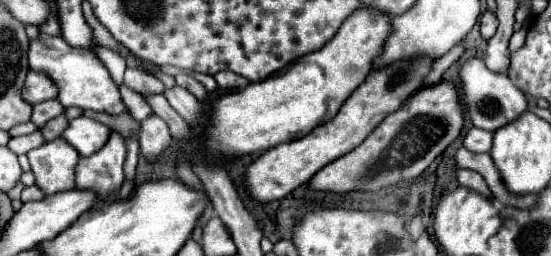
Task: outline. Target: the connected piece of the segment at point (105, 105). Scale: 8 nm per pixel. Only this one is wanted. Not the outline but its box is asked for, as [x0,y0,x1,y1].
[29,34,129,114]

